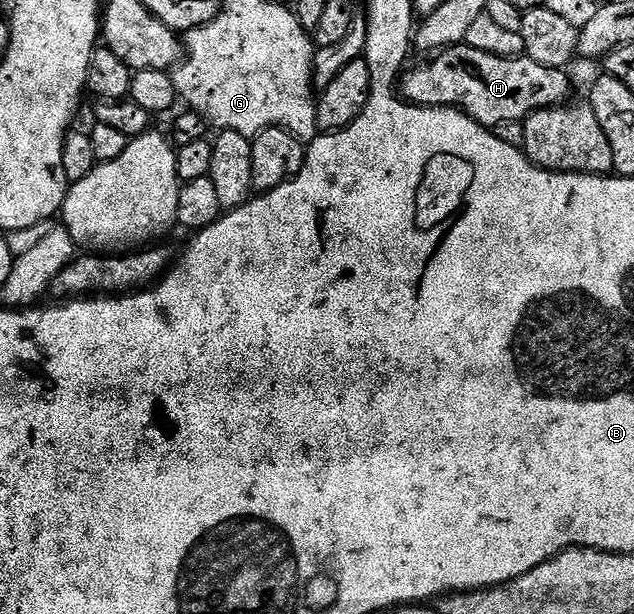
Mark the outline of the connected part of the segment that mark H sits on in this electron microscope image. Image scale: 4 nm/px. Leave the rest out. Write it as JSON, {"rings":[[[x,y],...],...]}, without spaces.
{"rings":[[[460,44],[448,46],[432,58],[435,59],[428,66],[411,66],[402,75],[402,97],[413,106],[456,107],[488,128],[505,120],[523,122],[533,111],[558,106],[572,97],[566,69],[545,68],[545,64],[537,64],[526,56],[502,58]]]}

